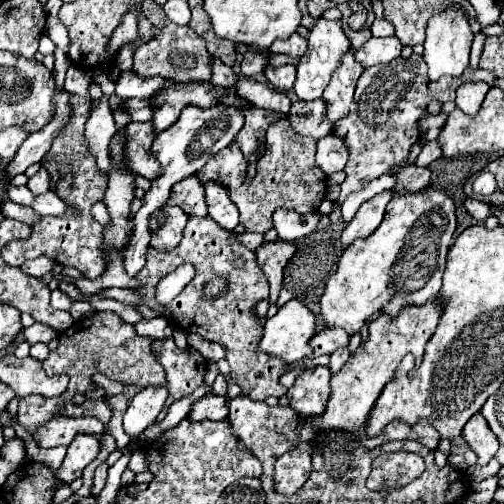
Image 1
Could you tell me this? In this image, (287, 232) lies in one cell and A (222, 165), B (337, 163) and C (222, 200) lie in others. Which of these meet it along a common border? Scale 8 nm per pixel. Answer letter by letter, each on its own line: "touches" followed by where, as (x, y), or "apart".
A: touches (290, 210)
B: apart
C: apart

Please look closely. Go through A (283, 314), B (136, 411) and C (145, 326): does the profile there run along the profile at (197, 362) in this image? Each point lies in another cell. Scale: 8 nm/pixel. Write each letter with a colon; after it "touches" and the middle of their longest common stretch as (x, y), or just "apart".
A: apart
B: touches (165, 400)
C: touches (162, 337)

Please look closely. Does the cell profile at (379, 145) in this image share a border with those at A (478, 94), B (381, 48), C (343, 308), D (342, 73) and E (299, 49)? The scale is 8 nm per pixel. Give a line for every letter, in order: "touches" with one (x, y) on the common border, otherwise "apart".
A: touches (470, 81)
B: touches (382, 63)
C: touches (411, 192)
D: touches (352, 100)
E: apart

